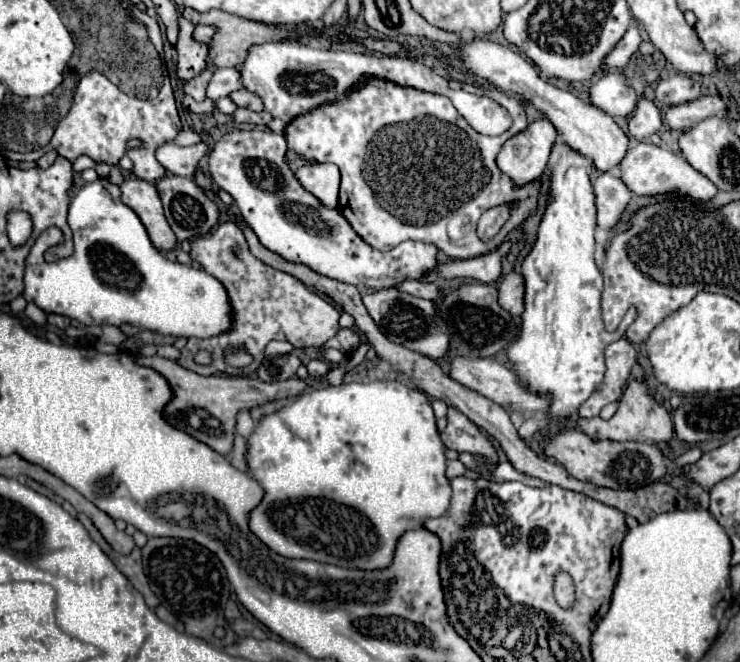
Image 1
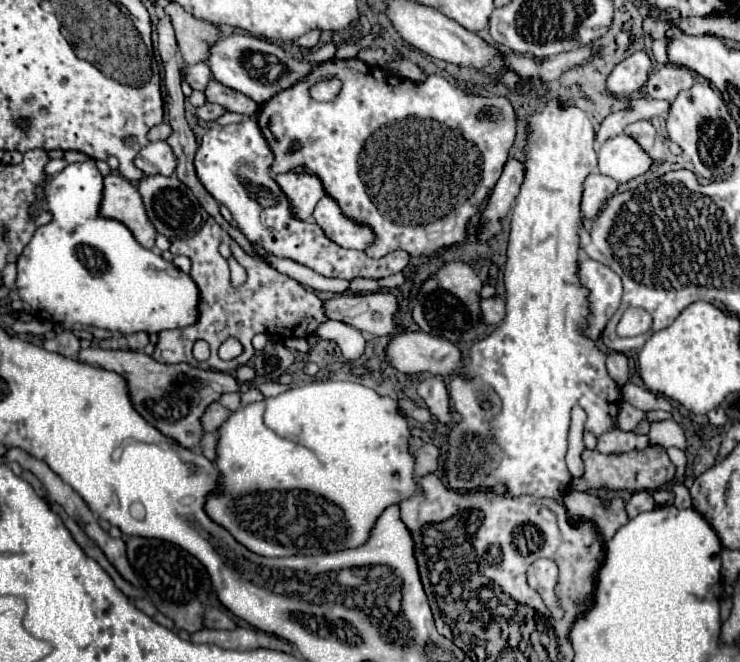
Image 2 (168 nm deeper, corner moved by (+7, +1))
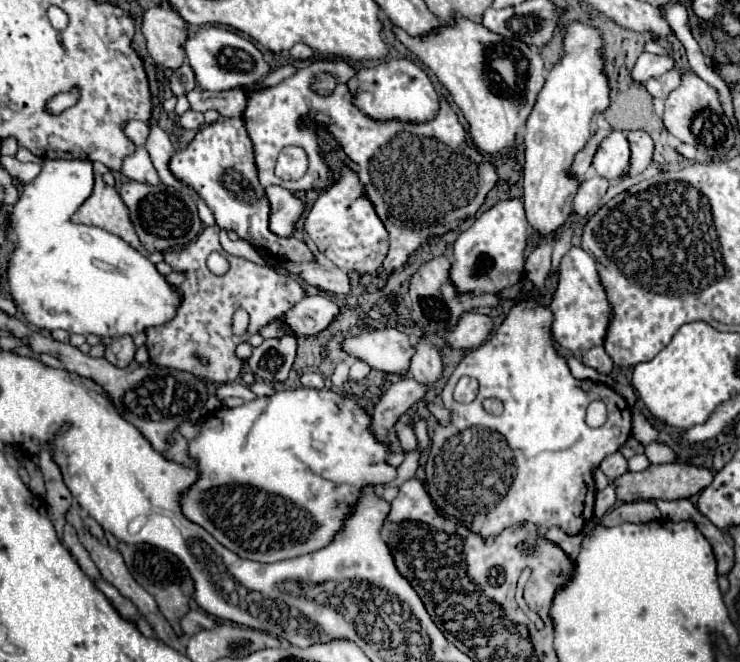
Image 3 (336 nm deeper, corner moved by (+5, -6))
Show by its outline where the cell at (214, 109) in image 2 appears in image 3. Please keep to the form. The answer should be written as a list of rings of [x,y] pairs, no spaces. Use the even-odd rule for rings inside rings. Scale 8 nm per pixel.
[[[186,111],[184,115],[180,115],[180,127],[182,127],[182,129],[200,129],[202,125],[204,125],[202,113]]]

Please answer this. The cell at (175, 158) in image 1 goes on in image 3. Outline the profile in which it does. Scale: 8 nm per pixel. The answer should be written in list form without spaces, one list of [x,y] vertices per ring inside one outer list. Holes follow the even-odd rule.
[[[136,147],[132,155],[126,155],[122,161],[120,173],[130,181],[140,181],[148,185],[158,185],[160,179],[156,177],[156,169],[152,169],[152,161],[144,147]]]

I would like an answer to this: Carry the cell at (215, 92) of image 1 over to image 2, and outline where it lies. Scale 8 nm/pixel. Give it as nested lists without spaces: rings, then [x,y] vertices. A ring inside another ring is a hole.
[[[204,62],[194,64],[194,66],[188,66],[186,80],[188,80],[188,84],[190,84],[194,90],[206,90],[206,86],[212,82],[210,66],[204,64]]]

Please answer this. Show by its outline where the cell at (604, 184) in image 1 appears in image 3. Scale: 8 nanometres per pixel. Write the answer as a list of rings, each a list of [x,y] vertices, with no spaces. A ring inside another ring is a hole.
[[[600,175],[584,179],[578,187],[578,193],[576,193],[574,201],[572,201],[574,213],[580,215],[580,217],[586,217],[588,213],[592,213],[608,187],[610,187],[608,179],[604,179]]]

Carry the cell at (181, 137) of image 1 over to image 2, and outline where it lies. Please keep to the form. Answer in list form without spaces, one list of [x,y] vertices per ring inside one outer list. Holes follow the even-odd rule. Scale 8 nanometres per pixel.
[[[160,124],[160,126],[154,126],[152,130],[150,130],[150,134],[148,134],[148,138],[152,140],[152,142],[158,142],[158,140],[168,140],[168,136],[172,134],[172,128],[170,128],[170,124]]]

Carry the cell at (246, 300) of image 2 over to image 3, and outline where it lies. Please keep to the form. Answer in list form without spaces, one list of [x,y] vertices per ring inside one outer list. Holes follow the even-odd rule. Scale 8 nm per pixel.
[[[216,225],[206,227],[186,249],[164,253],[164,261],[172,267],[172,271],[186,273],[186,279],[176,287],[180,293],[180,307],[176,311],[176,317],[164,325],[146,329],[146,347],[150,359],[160,367],[186,371],[214,383],[236,381],[242,371],[242,361],[234,355],[236,345],[248,341],[248,337],[266,323],[280,319],[296,301],[306,295],[302,285],[290,273],[276,273],[276,269],[270,265],[256,265],[248,259],[226,253],[220,247]],[[212,251],[222,253],[230,263],[228,273],[222,277],[206,269],[206,257]],[[236,309],[246,309],[250,315],[250,327],[244,335],[234,335],[232,331],[232,315]],[[202,357],[208,359],[206,367],[200,363]]]

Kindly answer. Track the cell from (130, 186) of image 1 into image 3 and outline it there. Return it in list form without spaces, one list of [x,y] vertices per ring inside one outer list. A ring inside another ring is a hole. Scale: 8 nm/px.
[[[96,173],[96,177],[94,177],[92,195],[80,205],[80,209],[74,213],[72,221],[106,229],[106,231],[118,235],[120,239],[124,239],[134,249],[144,251],[140,241],[136,241],[132,223],[128,221],[128,207],[120,199],[118,191],[114,187],[108,187],[102,181],[100,173]]]

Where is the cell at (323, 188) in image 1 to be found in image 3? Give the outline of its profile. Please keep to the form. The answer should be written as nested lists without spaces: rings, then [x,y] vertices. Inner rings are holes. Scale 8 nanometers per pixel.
[[[280,185],[266,187],[266,197],[270,203],[268,229],[278,237],[288,237],[294,231],[294,223],[304,211],[304,203]]]

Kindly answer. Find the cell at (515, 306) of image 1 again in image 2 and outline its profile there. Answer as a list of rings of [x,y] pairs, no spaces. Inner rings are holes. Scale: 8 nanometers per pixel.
[[[498,296],[482,300],[482,314],[486,318],[486,324],[500,324],[506,316],[506,300]]]

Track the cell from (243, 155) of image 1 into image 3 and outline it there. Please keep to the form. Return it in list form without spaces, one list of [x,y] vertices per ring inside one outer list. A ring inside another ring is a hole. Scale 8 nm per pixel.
[[[220,117],[218,121],[198,129],[194,139],[184,149],[174,151],[168,169],[208,205],[220,229],[236,231],[240,239],[260,251],[268,251],[274,259],[288,259],[296,263],[314,261],[314,253],[300,239],[276,237],[274,233],[268,233],[268,199],[258,183],[252,141],[240,117]]]

